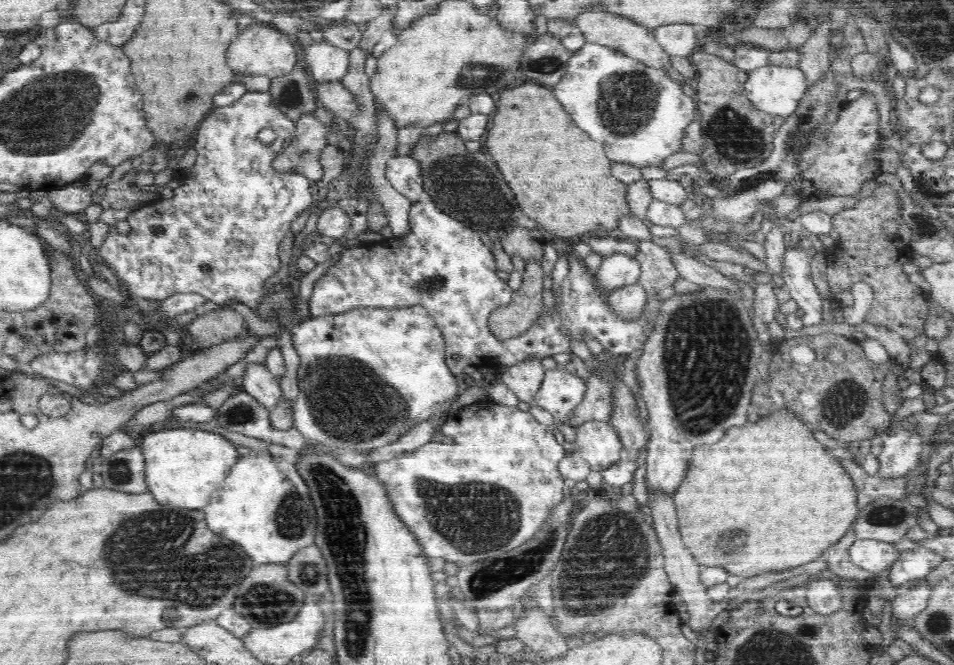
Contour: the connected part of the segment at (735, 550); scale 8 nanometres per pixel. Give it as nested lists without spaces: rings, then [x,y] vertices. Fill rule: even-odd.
[[[786,409],[763,414],[756,422],[746,421],[742,426],[729,428],[716,444],[697,447],[687,466],[682,484],[671,497],[680,520],[678,530],[696,562],[709,567],[722,565],[730,575],[748,578],[812,562],[852,528],[858,515],[852,477],[816,440],[804,420]],[[726,530],[742,530],[748,536],[748,544],[742,548],[736,546],[740,540],[732,540],[732,533]]]

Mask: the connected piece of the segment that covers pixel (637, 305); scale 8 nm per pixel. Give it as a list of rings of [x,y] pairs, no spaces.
[[[640,283],[621,286],[608,293],[607,301],[613,314],[622,319],[633,319],[644,314],[648,304],[648,294]]]

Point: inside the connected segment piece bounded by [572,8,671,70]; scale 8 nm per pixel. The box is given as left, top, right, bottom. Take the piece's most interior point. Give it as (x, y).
(599, 27)

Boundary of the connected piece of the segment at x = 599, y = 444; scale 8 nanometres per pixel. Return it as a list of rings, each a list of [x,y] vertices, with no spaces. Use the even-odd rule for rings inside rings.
[[[588,420],[576,427],[576,449],[591,470],[603,471],[620,460],[623,448],[616,429],[600,420]]]

